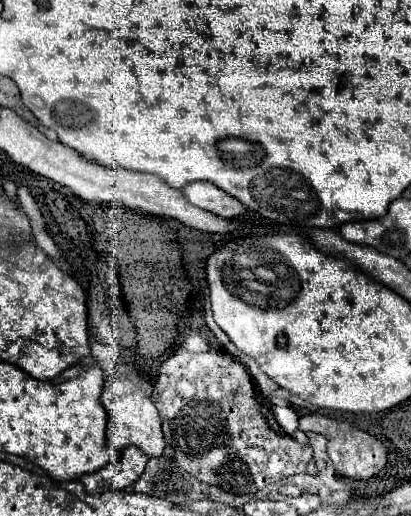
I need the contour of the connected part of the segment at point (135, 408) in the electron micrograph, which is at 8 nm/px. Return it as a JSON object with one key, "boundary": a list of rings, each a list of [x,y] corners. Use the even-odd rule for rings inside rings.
{"boundary":[[[109,376],[105,382],[105,390],[103,390],[101,400],[107,410],[107,418],[109,418],[107,434],[109,434],[109,444],[113,448],[123,450],[123,448],[135,444],[147,456],[161,456],[163,454],[165,440],[163,440],[163,432],[161,432],[159,412],[157,412],[155,404],[151,402],[151,398],[139,386],[135,386],[135,382],[131,382],[129,378],[123,378],[123,376]]]}

